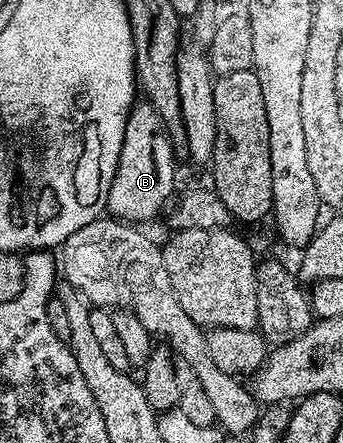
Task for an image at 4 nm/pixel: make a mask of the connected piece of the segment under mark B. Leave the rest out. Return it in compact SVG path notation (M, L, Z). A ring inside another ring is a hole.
M150 105L132 107L131 114L127 116L125 145L118 148L116 174L111 179L111 188L107 190L106 210L125 221L153 218L166 205L175 187L175 161L172 154L169 136L158 113Z

